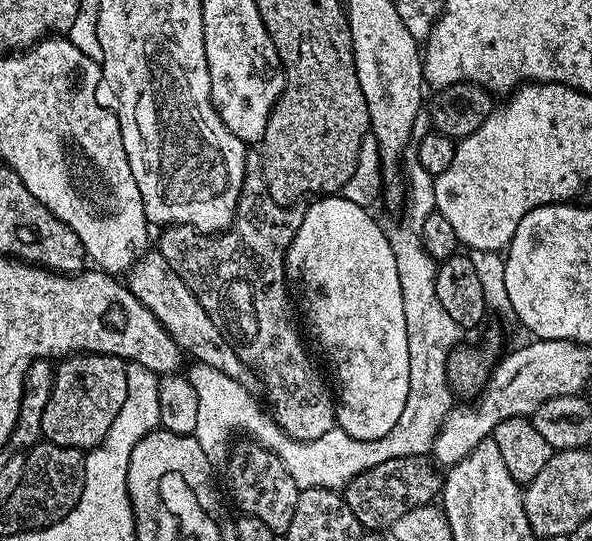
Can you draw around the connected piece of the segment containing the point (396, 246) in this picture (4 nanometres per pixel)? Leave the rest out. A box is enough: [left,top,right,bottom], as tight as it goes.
[185,160,461,492]

